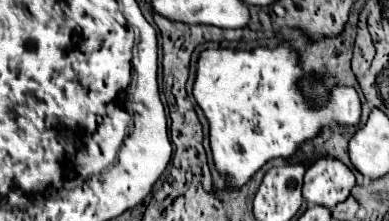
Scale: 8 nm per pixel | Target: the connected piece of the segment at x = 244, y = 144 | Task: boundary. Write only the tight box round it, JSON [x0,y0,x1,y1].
[193,44,361,186]

